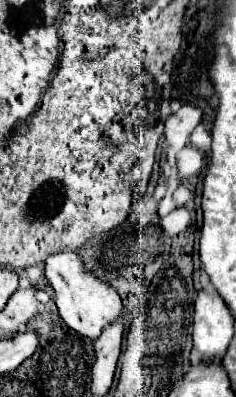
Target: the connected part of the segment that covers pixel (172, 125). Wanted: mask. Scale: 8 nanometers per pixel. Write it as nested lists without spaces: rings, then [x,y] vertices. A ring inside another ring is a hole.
[[[182,106],[178,112],[170,114],[164,122],[164,142],[168,144],[166,160],[176,172],[176,154],[190,142],[190,134],[200,124],[202,110],[196,106]]]

